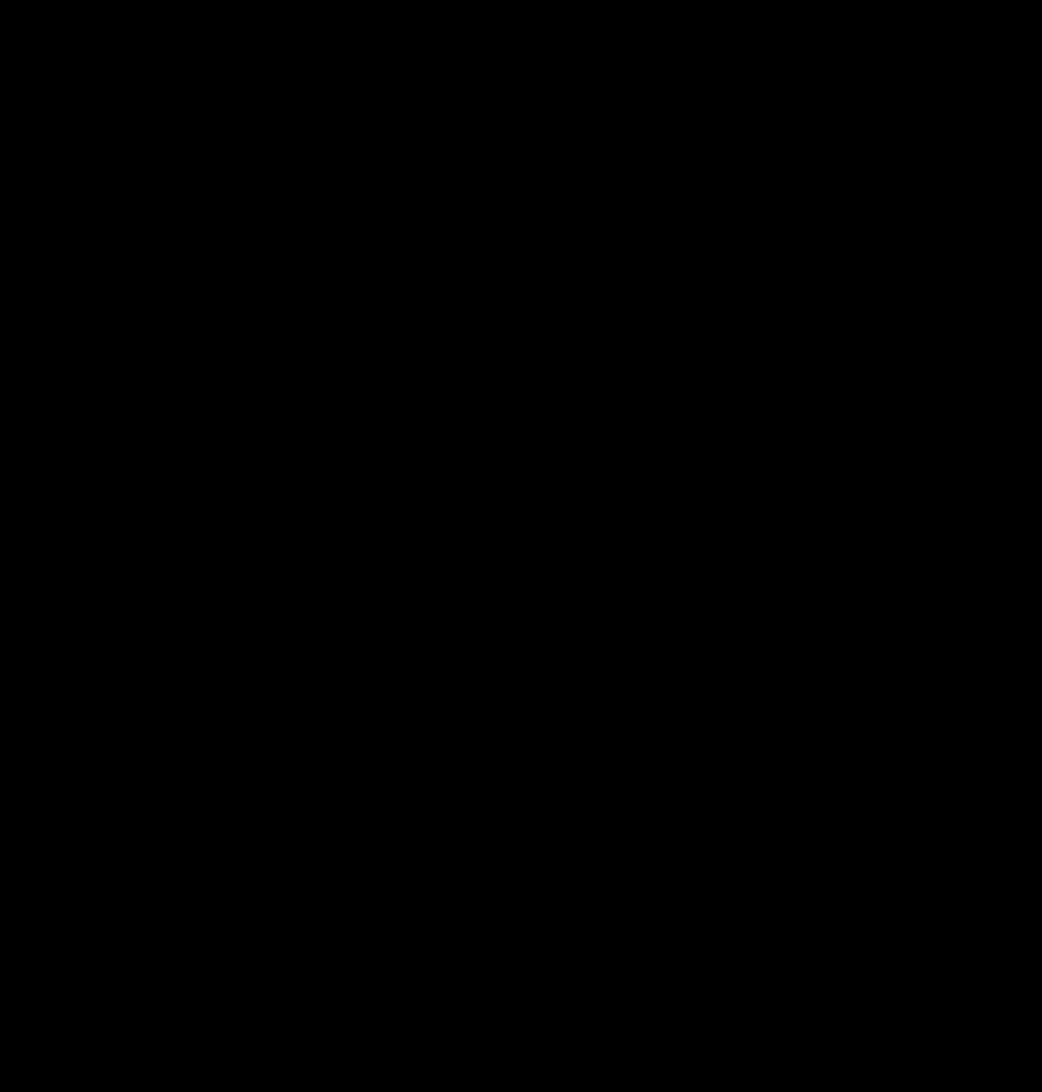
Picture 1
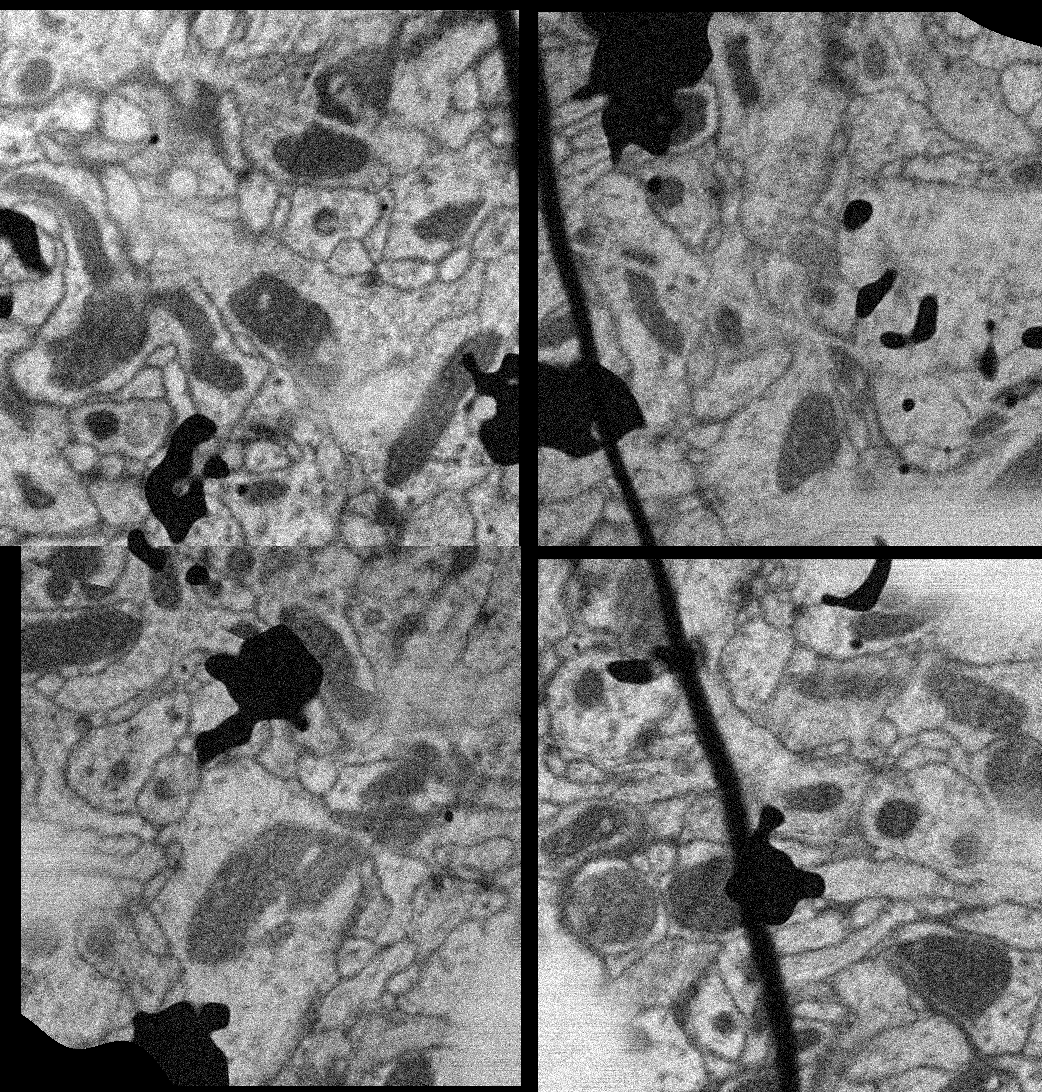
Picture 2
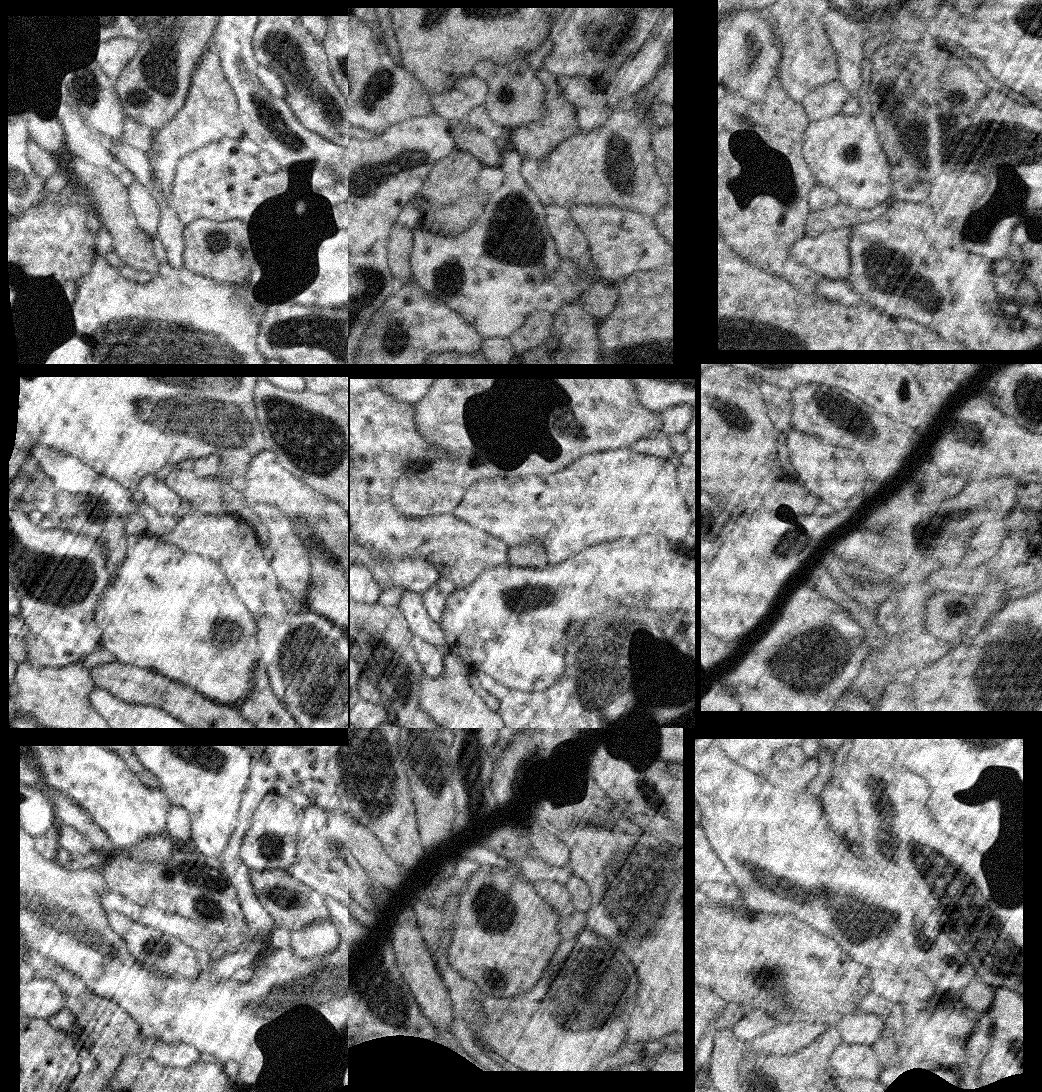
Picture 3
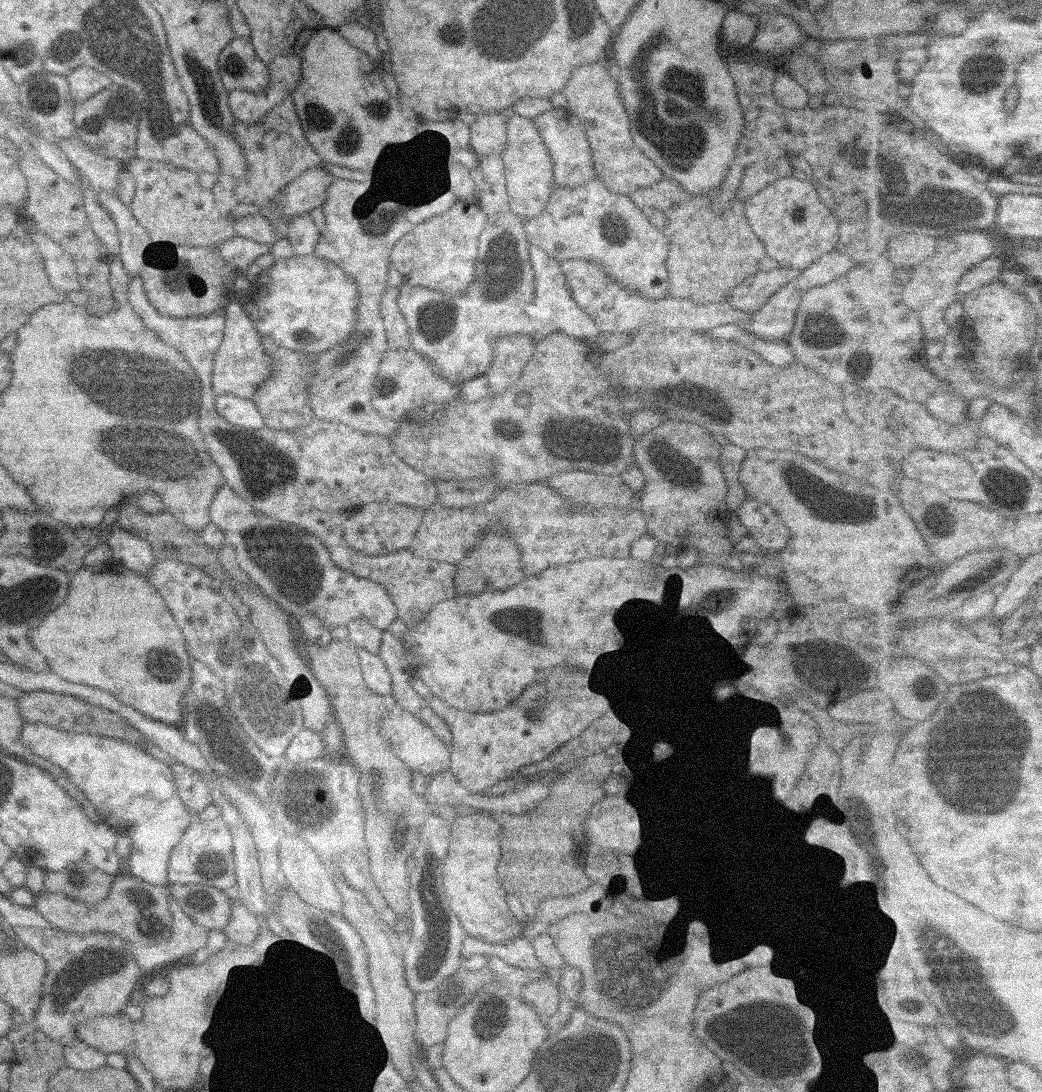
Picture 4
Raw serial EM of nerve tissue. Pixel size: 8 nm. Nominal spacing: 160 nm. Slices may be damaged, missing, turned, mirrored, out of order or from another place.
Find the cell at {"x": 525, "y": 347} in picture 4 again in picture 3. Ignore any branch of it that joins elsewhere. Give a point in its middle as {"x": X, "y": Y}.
{"x": 536, "y": 329}

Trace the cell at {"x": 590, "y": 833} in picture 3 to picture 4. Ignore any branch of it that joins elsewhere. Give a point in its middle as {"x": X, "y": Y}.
{"x": 644, "y": 975}

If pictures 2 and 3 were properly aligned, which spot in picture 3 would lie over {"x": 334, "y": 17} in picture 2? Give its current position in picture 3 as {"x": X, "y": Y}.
{"x": 1030, "y": 82}

